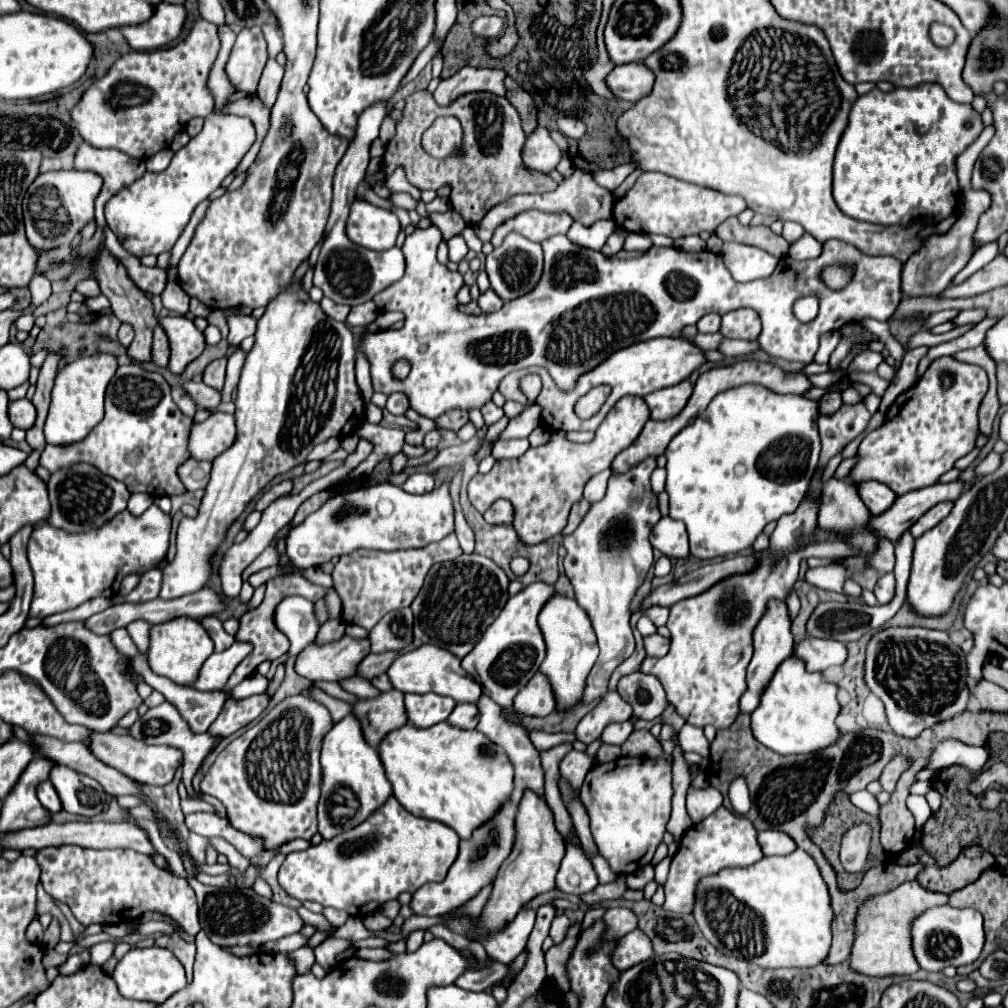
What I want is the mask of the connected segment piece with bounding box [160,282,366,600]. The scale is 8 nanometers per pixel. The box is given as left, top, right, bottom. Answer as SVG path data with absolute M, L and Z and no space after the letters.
M292 282L280 298L266 306L264 316L258 320L254 334L254 348L248 352L236 398L236 426L238 438L232 448L220 454L212 462L212 478L206 486L206 494L198 508L196 518L182 518L176 536L176 558L164 568L164 582L160 588L160 598L172 600L182 594L192 594L206 586L210 578L210 558L214 550L224 540L228 526L242 514L246 504L278 474L304 462L312 448L328 438L344 438L354 434L366 416L364 400L354 378L354 334L344 322L328 318L318 304L308 298L308 292L300 288L300 282Z

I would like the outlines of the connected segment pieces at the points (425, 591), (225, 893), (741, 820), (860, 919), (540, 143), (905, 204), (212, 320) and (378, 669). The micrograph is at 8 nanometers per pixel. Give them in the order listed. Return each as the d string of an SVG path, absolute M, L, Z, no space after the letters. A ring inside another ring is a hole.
M462 554L454 562L434 564L424 580L420 594L412 604L414 640L412 648L438 644L458 658L464 658L486 628L498 618L508 600L508 576L490 558L480 554Z
M277 853L269 862L268 866L258 868L258 870L253 869L253 871L250 871L250 874L247 874L249 872L249 870L247 870L244 875L244 881L241 883L241 888L232 886L232 900L230 900L230 888L204 886L204 884L200 884L196 878L188 878L188 882L190 882L190 886L194 888L196 898L198 898L202 930L208 934L208 938L210 938L214 944L218 944L218 946L252 946L252 948L260 948L260 946L266 944L266 942L274 942L274 940L278 940L278 938L284 938L284 936L288 936L288 934L296 934L296 932L302 930L304 922L302 922L302 918L298 916L298 912L292 910L292 907L296 909L301 903L289 897L289 895L281 889L277 881L277 874L284 859L284 855ZM257 872L260 873L262 878L264 878L272 888L273 900L262 898L262 896L258 896L258 894L252 890L251 887L256 876L256 874L252 873Z
M720 806L714 814L704 818L700 824L692 826L680 840L680 848L670 864L670 874L664 884L666 902L664 910L676 912L676 914L690 914L692 902L694 902L694 886L702 876L716 874L722 868L730 866L750 866L752 862L758 862L764 854L756 842L756 828L748 818L738 816L724 806Z
M916 880L904 882L898 888L866 898L856 914L856 932L850 952L850 968L858 974L870 978L886 978L886 976L912 976L920 970L916 966L916 958L912 958L908 924L916 914L922 914L928 906L946 904L948 896L932 894L924 890Z
M536 128L532 134L526 136L526 142L522 146L522 160L528 168L548 174L556 168L560 162L562 152L550 138L550 132L546 128Z
M922 84L918 88L894 88L890 92L882 92L882 90L874 88L866 96L860 96L854 102L854 106L850 110L848 126L840 138L840 144L836 150L836 160L834 160L834 200L836 200L838 208L846 208L848 216L864 220L864 222L872 222L872 224L908 226L908 224L912 224L912 220L916 220L920 216L930 216L930 214L934 220L944 220L952 212L956 212L958 198L960 198L960 186L958 186L958 178L956 178L956 158L980 136L980 132L982 132L982 118L978 116L978 112L974 112L970 104L952 102L938 84Z
M214 310L214 312L210 312L210 316L208 316L206 320L208 320L208 324L214 324L214 326L220 328L222 338L228 336L228 322L226 322L226 312L224 312L224 310Z
M382 652L382 654L368 654L360 666L358 666L358 676L360 678L374 678L378 674L384 674L388 666L396 660L398 652Z

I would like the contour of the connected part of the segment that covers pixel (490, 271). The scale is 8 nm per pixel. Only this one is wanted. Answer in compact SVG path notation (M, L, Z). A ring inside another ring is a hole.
M510 232L504 242L494 248L488 256L486 256L486 274L490 278L492 290L506 302L510 298L518 298L520 294L526 294L526 290L530 290L542 274L542 246L524 238L522 234Z

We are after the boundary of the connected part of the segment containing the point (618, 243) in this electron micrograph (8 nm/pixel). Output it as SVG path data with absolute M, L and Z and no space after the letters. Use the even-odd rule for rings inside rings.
M612 234L610 238L608 238L608 242L604 244L604 248L602 248L602 252L604 254L608 254L608 256L612 256L612 254L616 254L616 252L620 252L622 250L622 246L624 246L624 234Z

